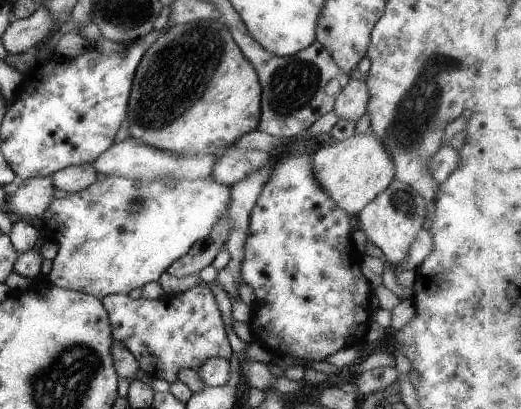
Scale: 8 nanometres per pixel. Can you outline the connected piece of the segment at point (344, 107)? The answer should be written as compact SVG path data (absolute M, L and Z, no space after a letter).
M348 78L340 92L335 95L331 110L334 111L338 119L355 123L362 114L367 112L367 102L368 91L366 83Z

